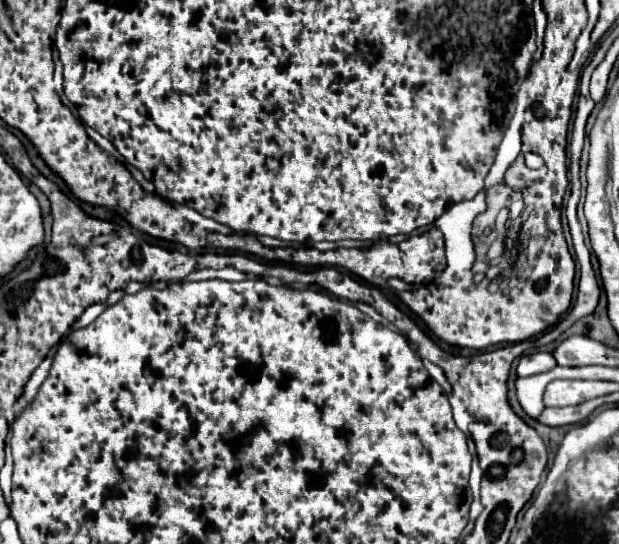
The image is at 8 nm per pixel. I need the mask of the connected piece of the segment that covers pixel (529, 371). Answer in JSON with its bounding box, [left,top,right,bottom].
[516,352,556,376]

